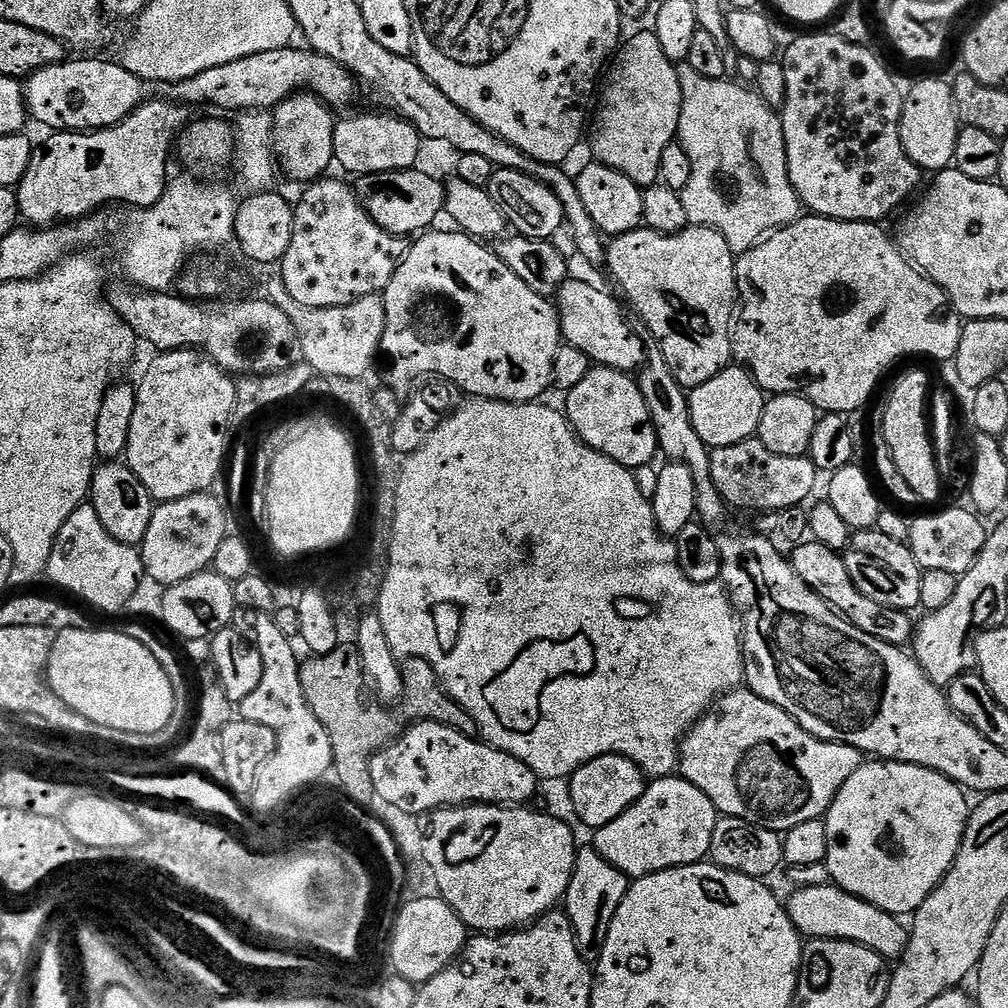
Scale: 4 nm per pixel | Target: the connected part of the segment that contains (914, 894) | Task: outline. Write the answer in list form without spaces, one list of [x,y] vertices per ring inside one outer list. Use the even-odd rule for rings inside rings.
[[[897,760],[861,764],[858,770],[854,770],[854,774],[850,774],[850,778],[846,778],[846,782],[840,787],[836,797],[832,799],[832,805],[828,807],[828,811],[823,817],[828,843],[826,869],[828,868],[829,874],[832,875],[829,876],[831,883],[835,884],[837,888],[846,890],[850,894],[878,906],[878,910],[886,910],[892,916],[911,917],[920,909],[922,902],[926,902],[926,898],[930,898],[930,894],[940,885],[942,878],[950,870],[954,858],[958,858],[958,850],[962,846],[962,838],[970,815],[970,803],[968,804],[968,800],[964,796],[967,796],[965,789],[950,778],[946,778],[941,772],[935,772],[917,764],[900,764]]]

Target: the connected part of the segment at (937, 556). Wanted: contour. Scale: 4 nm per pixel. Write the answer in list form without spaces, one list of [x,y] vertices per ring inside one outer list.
[[[948,508],[945,512],[920,516],[911,521],[906,543],[921,570],[946,570],[949,574],[961,577],[970,570],[970,566],[974,566],[986,542],[989,529],[984,528],[983,522],[980,521],[983,519],[975,511],[965,508]]]

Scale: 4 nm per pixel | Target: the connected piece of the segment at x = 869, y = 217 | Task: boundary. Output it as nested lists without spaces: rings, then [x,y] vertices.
[[[820,32],[817,36],[798,37],[782,57],[786,70],[786,102],[778,115],[785,134],[789,178],[801,205],[817,216],[884,222],[895,208],[903,209],[917,195],[922,169],[906,154],[900,137],[902,88],[871,50],[871,47],[852,45],[838,36]]]

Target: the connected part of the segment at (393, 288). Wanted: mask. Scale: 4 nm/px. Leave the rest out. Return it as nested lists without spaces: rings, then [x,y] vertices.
[[[428,230],[419,238],[411,241],[407,254],[401,260],[398,270],[394,270],[394,278],[384,287],[382,297],[385,304],[385,329],[382,330],[382,338],[379,351],[384,356],[384,380],[394,395],[404,398],[413,391],[414,385],[421,378],[439,378],[447,380],[449,384],[456,385],[461,393],[481,400],[505,400],[511,404],[530,404],[541,399],[540,396],[548,387],[553,387],[553,372],[555,362],[559,356],[562,345],[560,334],[560,315],[556,312],[555,303],[549,297],[538,294],[496,257],[495,251],[487,243],[473,240],[465,232],[451,230],[452,232],[436,232]]]

